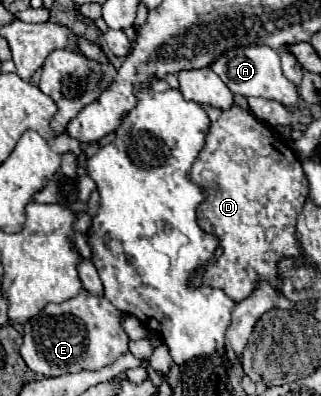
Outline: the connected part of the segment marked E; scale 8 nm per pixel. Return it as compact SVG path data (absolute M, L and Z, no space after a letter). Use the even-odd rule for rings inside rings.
M82 289L80 295L58 305L44 307L44 311L40 311L38 317L32 317L24 323L24 343L20 347L20 353L28 367L44 377L60 377L78 371L98 371L106 365L112 365L120 355L128 351L128 335L120 325L120 315L122 313L112 303L108 303L102 297L94 297Z

